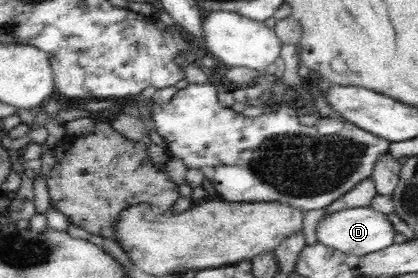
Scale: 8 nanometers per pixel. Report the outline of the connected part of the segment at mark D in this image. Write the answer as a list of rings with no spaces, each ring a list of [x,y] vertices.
[[[368,207],[339,210],[319,220],[316,236],[320,244],[339,250],[347,255],[364,256],[393,245],[396,231],[387,214]]]

